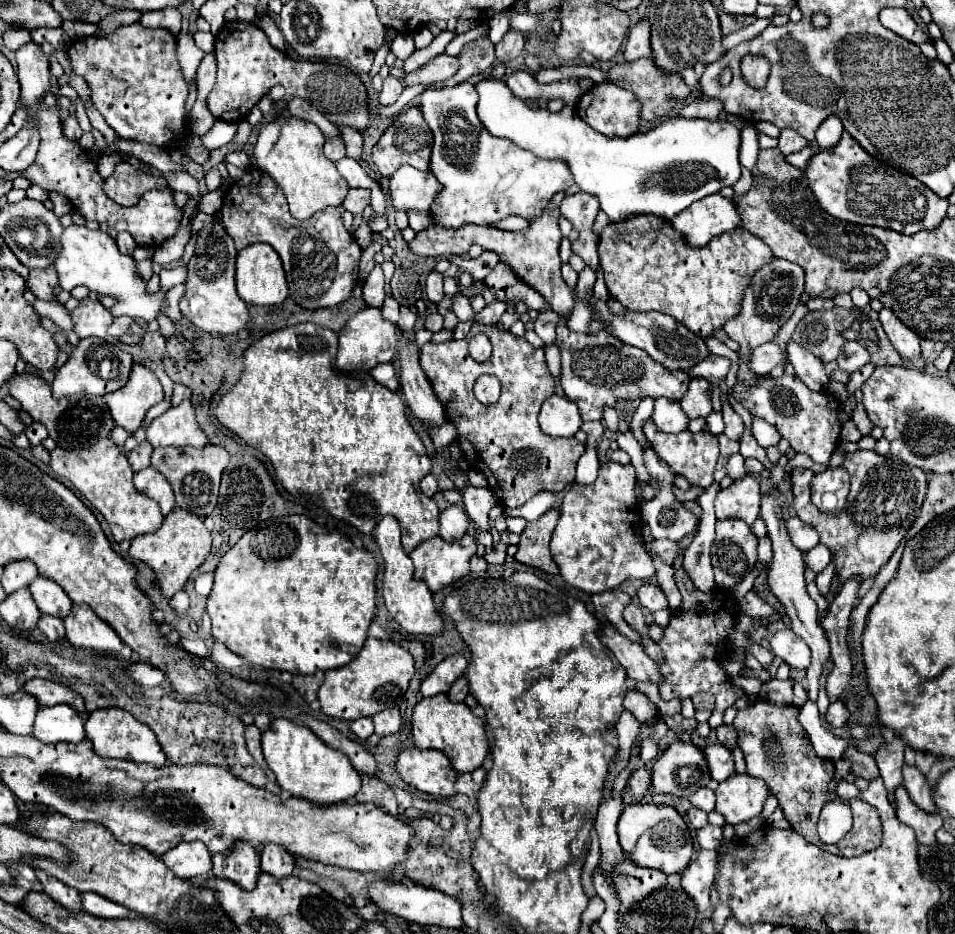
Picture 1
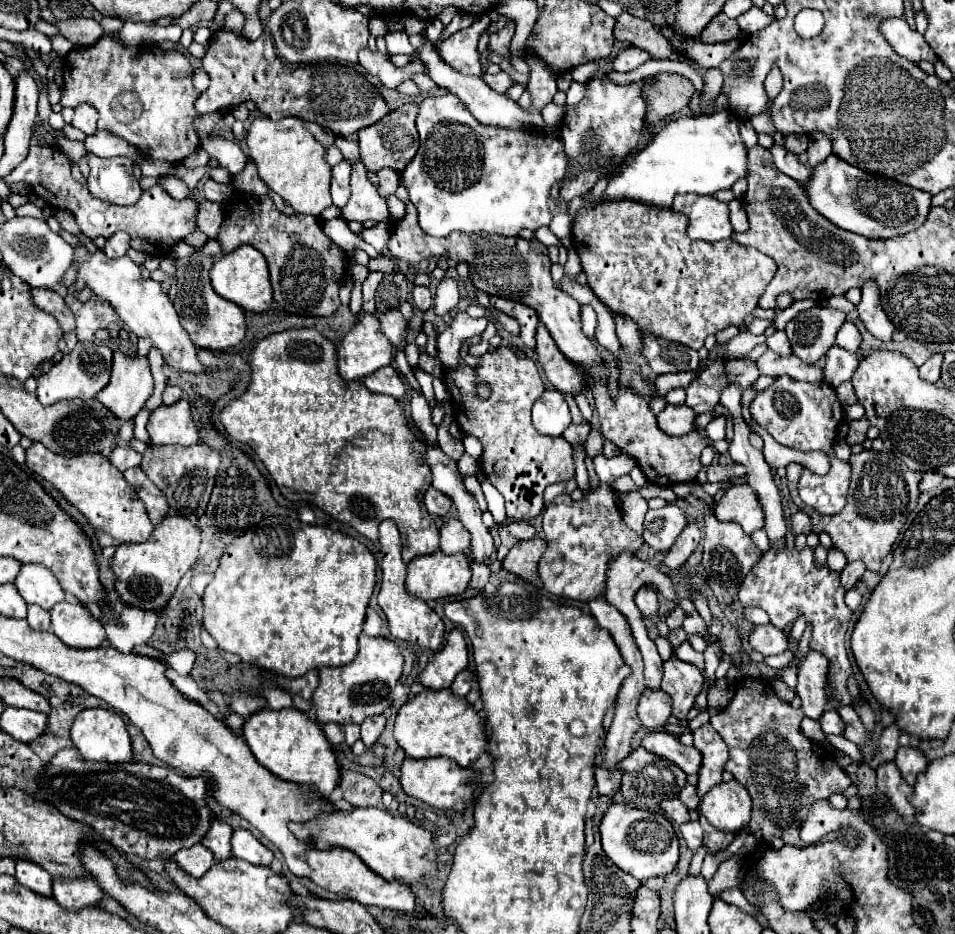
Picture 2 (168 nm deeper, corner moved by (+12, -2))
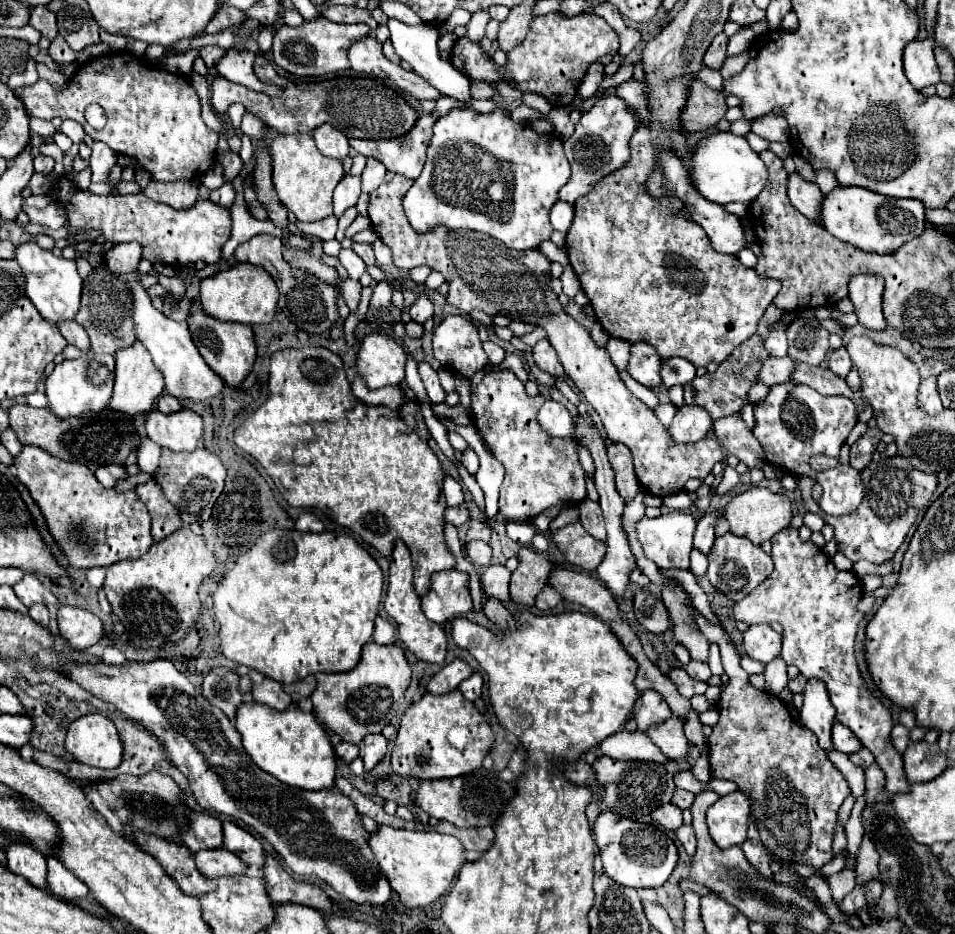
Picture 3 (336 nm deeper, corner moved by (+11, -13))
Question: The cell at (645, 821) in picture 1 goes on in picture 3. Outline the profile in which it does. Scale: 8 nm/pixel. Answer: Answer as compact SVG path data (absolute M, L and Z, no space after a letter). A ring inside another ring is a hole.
M603 811L593 823L593 833L595 833L595 841L603 859L603 869L619 885L635 887L635 889L641 889L641 887L657 889L667 883L667 879L671 877L677 865L675 843L667 837L665 831L653 825L637 823L617 813Z

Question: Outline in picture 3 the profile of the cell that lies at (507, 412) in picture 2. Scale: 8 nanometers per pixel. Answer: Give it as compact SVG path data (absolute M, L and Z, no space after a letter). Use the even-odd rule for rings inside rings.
M491 369L471 393L473 425L481 433L491 455L503 463L505 479L499 495L499 513L507 521L531 521L535 515L561 499L577 505L585 499L585 473L579 463L577 445L571 439L549 437L535 421L537 411L545 403L539 393L529 397L523 383L509 369Z

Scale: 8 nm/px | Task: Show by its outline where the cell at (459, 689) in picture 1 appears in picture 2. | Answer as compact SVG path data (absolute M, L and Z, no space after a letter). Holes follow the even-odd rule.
M464 670L464 672L460 672L460 674L454 678L454 682L452 682L452 692L454 692L456 696L466 696L466 694L470 692L470 684L472 684L472 674L470 674L470 670Z

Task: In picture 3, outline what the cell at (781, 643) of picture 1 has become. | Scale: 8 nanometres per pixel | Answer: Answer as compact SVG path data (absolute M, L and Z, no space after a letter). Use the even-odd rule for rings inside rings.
M751 625L743 633L743 647L747 655L755 661L769 663L781 653L781 635L769 625Z

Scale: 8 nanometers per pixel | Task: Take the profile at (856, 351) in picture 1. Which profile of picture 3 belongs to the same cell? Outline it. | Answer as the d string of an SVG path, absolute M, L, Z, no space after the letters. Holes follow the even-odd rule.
M841 347L841 349L837 349L837 351L831 351L827 365L829 365L831 371L835 371L835 375L841 375L841 377L847 377L847 373L849 373L851 367L853 367L853 363L851 363L849 353L847 353L845 347Z

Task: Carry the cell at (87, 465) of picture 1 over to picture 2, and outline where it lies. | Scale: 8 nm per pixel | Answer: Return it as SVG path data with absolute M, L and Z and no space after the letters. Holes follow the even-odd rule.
M34 442L26 450L26 466L50 482L74 508L78 508L92 524L100 548L120 546L126 542L144 542L152 534L154 526L146 514L144 502L136 496L136 490L126 482L124 474L114 468L108 458L100 454L62 456L50 452L40 442Z

